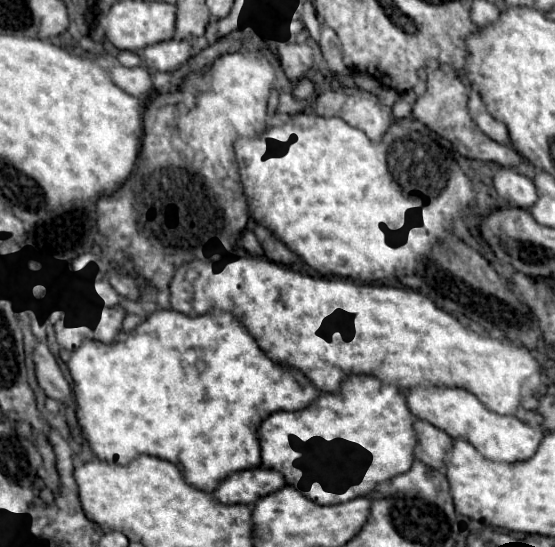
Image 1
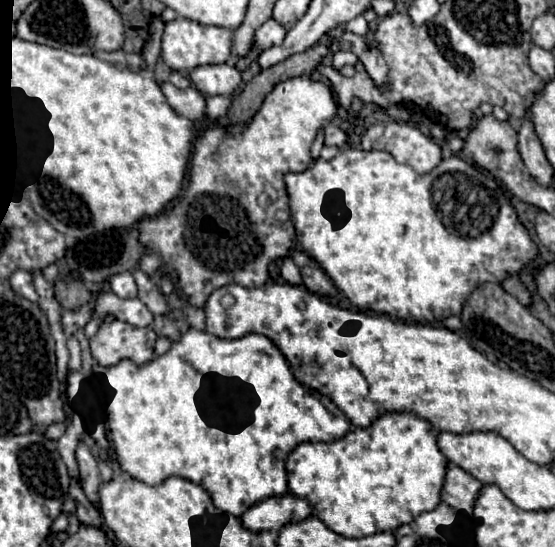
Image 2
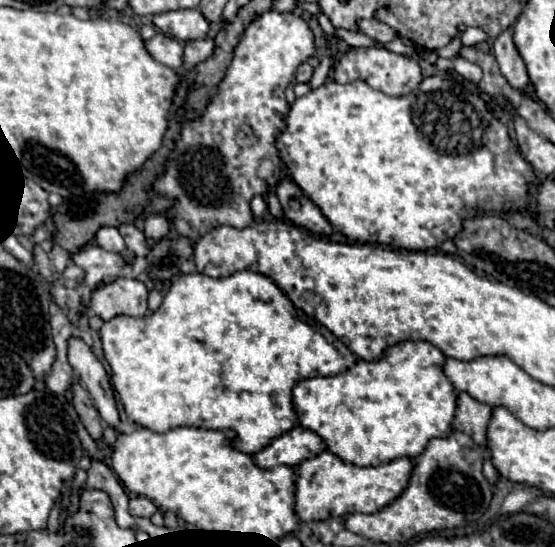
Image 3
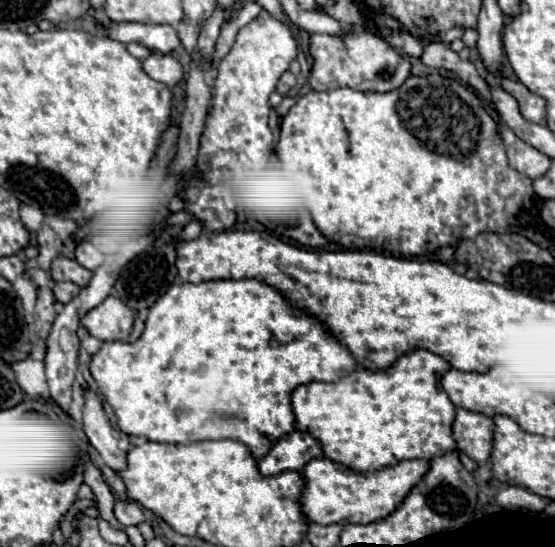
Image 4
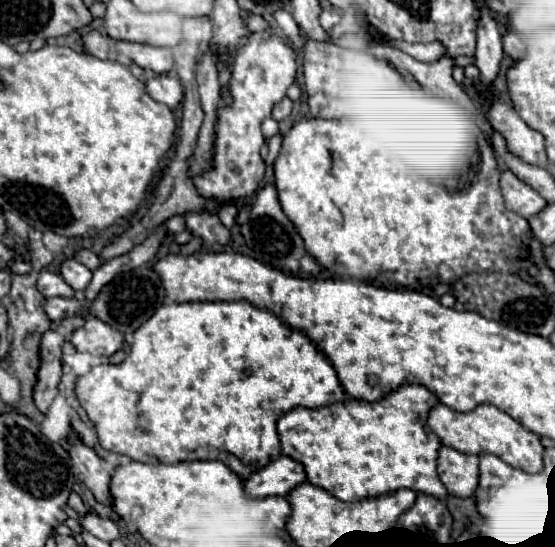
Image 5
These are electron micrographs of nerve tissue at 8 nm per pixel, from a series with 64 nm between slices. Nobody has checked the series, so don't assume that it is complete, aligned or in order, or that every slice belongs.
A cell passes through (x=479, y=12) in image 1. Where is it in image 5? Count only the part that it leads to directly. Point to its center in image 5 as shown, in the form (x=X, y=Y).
(x=513, y=45)

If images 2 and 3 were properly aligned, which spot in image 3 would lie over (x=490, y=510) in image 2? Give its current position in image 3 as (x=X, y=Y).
(x=496, y=429)

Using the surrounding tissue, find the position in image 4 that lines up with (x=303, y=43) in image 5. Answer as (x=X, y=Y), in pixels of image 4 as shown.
(x=304, y=16)

